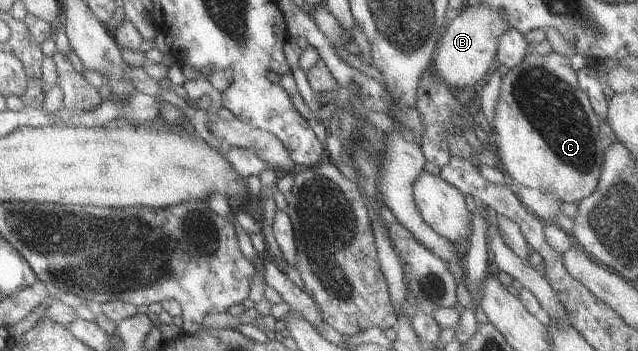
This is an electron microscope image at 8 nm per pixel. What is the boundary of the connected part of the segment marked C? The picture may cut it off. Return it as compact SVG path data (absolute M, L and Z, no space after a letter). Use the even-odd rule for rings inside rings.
M528 51L524 59L522 59L516 67L507 70L501 77L499 94L494 106L493 119L490 125L490 133L493 139L492 145L494 145L496 155L499 157L502 172L507 173L509 179L514 181L514 184L527 188L538 188L543 192L552 192L560 202L570 201L570 203L578 203L583 197L590 195L590 193L596 189L604 151L602 144L600 144L600 138L598 137L598 125L600 121L598 121L597 115L591 108L591 103L587 95L577 86L577 75L575 72L576 71L570 68L568 55L564 56L556 52L540 55L534 51Z

